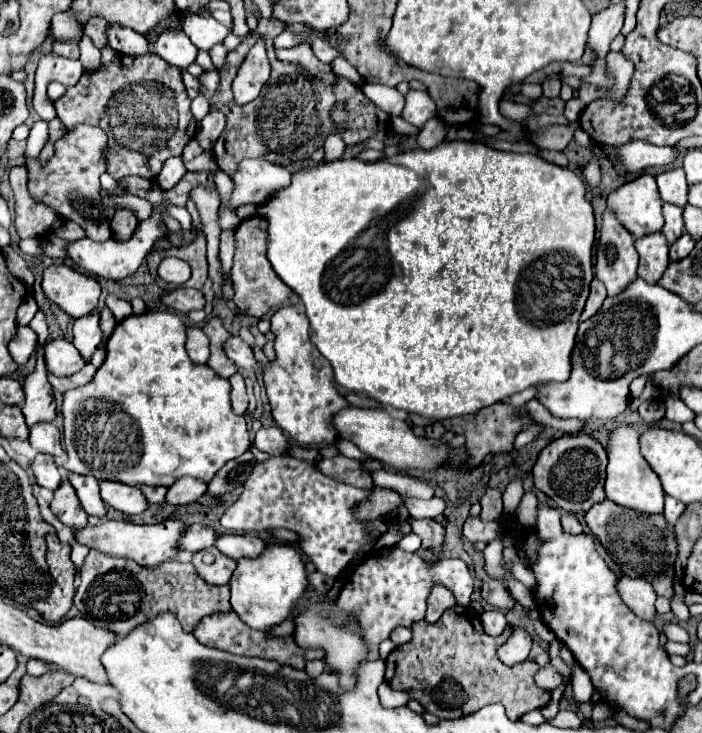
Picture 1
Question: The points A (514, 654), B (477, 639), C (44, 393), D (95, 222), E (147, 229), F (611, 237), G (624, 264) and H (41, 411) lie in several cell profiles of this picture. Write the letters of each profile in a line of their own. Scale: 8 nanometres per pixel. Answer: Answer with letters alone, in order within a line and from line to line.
A
B
C H
D
E
F G

